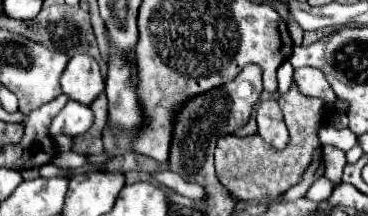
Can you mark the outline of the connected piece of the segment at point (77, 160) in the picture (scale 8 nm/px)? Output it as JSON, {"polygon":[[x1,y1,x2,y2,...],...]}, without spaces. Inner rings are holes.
{"polygon":[[69,151,56,154,50,163,61,168,77,169,88,164,88,160,85,156]]}

